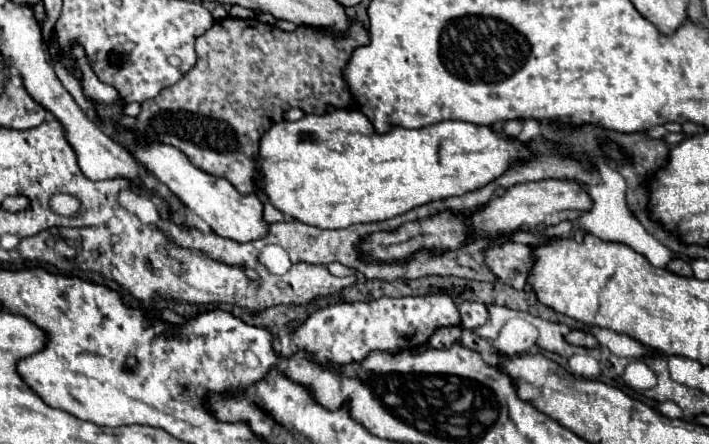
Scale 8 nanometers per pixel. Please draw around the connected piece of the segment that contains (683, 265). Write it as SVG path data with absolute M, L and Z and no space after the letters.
M671 259L667 263L667 269L673 271L673 273L677 273L677 275L683 275L683 277L691 277L693 275L691 265L687 261L683 261L683 259Z

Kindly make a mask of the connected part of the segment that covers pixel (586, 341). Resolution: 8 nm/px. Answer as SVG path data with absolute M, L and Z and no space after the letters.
M571 331L569 335L565 335L565 341L569 341L571 345L579 345L579 347L597 347L599 341L585 331Z

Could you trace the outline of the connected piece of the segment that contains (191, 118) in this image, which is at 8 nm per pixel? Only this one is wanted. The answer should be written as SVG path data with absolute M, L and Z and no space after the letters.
M225 17L215 21L215 25L195 41L195 67L187 71L177 83L165 87L157 97L141 105L135 131L143 139L147 137L149 141L161 141L181 149L195 167L215 177L223 175L243 195L261 193L257 187L257 179L261 179L257 167L261 135L265 135L265 131L269 131L269 127L275 123L281 123L285 119L285 111L293 107L317 115L323 115L327 105L337 109L351 107L353 95L345 83L345 65L353 51L363 45L369 45L369 35L359 21L353 21L343 39L333 39L325 31L307 27L297 27L297 31L287 33L275 25L261 23L259 19Z

